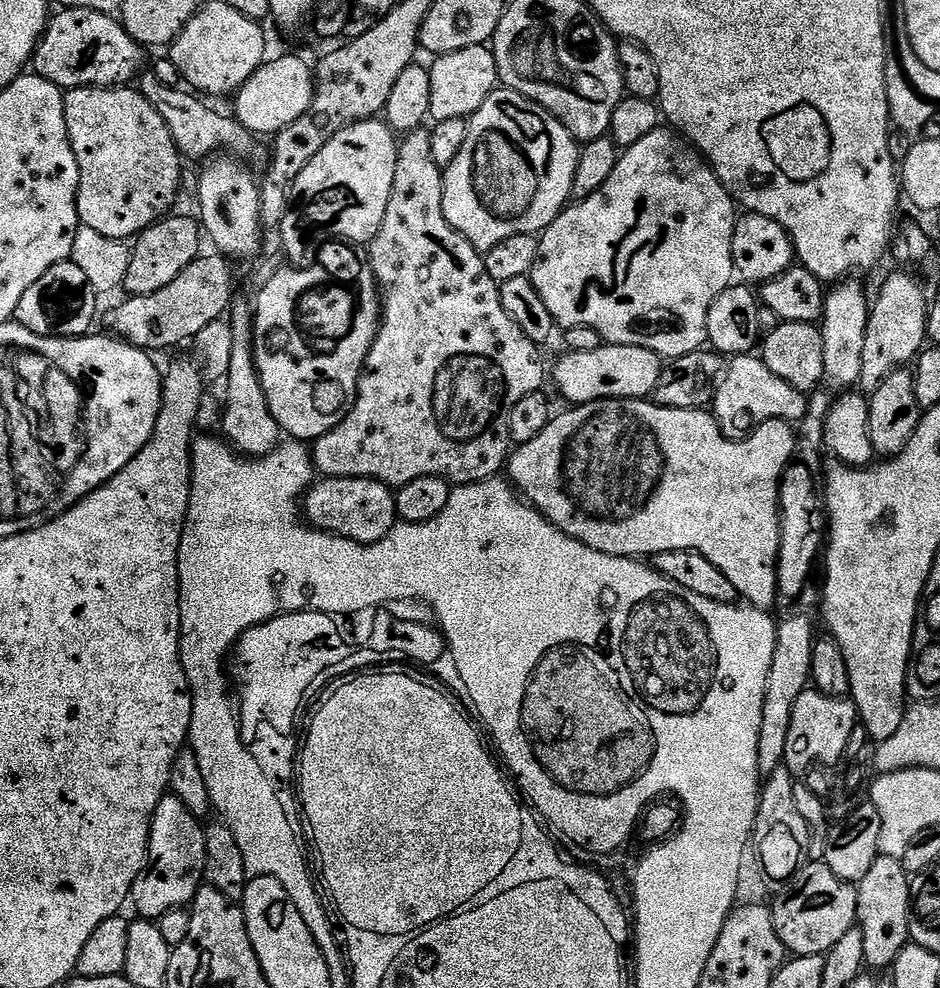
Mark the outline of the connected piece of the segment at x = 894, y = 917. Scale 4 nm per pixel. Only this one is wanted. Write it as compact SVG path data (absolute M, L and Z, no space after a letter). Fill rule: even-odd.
M877 856L874 866L866 870L866 878L858 881L856 919L862 932L864 963L869 969L891 969L900 951L910 943L908 915L911 893L910 874L895 856Z

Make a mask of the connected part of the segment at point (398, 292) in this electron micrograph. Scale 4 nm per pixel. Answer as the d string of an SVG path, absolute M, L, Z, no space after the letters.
M421 126L414 132L409 132L399 141L396 149L396 165L394 166L394 186L390 190L390 202L386 206L386 218L382 218L382 226L378 234L367 245L367 263L370 265L376 286L380 289L380 329L376 332L374 342L370 346L370 354L364 363L364 373L360 375L360 385L356 391L356 401L346 414L346 418L334 430L322 434L311 445L312 462L315 471L321 477L337 476L338 478L371 478L395 490L406 486L406 482L414 482L414 478L437 476L448 481L453 486L461 484L477 484L479 480L490 480L496 472L505 467L510 455L508 439L508 411L518 402L518 398L526 398L526 394L534 394L545 386L546 368L540 361L541 349L532 343L518 326L514 326L514 318L502 310L500 285L484 265L484 257L476 251L462 234L455 232L446 222L446 214L442 206L444 193L444 174L434 162L434 154L430 151L429 129Z

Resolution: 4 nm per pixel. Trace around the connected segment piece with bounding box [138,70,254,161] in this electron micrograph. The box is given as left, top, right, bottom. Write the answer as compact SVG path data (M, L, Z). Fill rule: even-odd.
M145 71L139 77L138 90L144 95L146 102L150 102L150 106L154 106L154 110L158 110L158 114L162 114L181 157L188 159L189 156L192 160L201 159L200 161L203 161L205 158L211 157L217 150L241 154L240 152L246 151L251 146L252 140L254 141L253 133L247 132L231 115L223 116L222 113L207 108L203 104L205 101L199 95L180 86L171 88L159 84L155 71Z

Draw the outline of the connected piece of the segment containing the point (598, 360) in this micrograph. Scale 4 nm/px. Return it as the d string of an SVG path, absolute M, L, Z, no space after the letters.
M607 342L601 343L598 350L582 350L581 352L568 352L556 364L556 369L551 369L550 376L556 379L556 388L569 401L569 405L575 406L577 404L589 404L595 400L642 400L651 397L658 386L658 378L663 374L666 364L665 361L658 355L654 354L654 350L646 350L642 346L622 346L621 344L609 344Z

